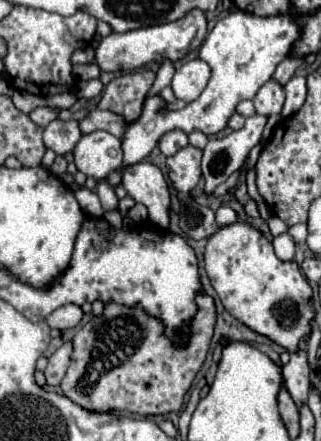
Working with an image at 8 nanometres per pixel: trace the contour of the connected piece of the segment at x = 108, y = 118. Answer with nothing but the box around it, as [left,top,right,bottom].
[79,110,127,138]

